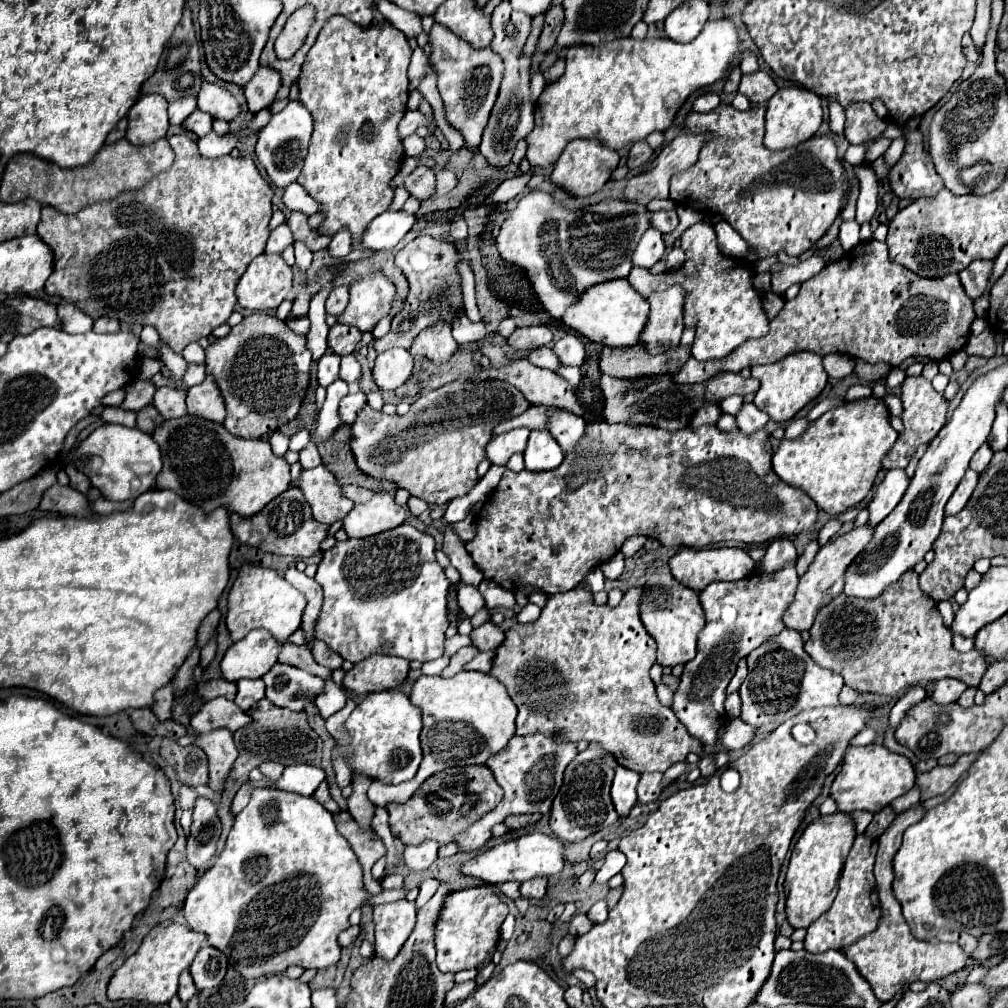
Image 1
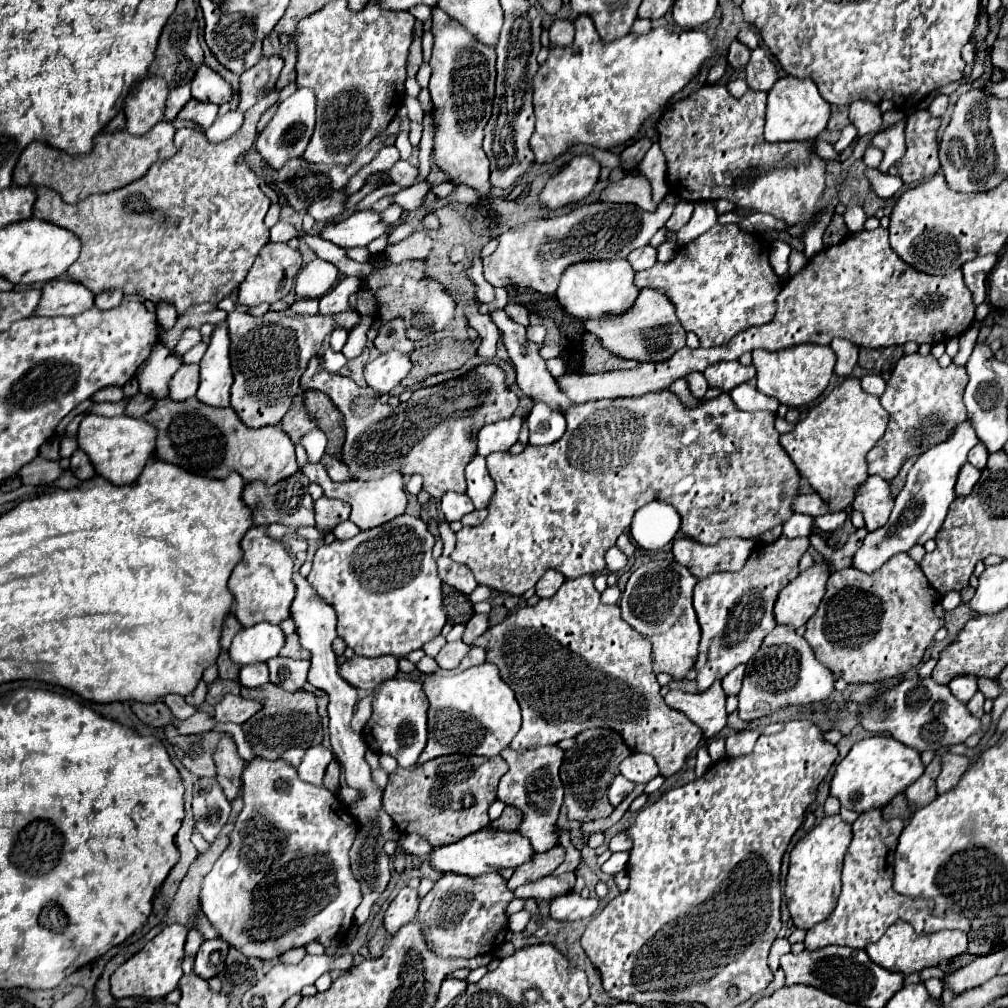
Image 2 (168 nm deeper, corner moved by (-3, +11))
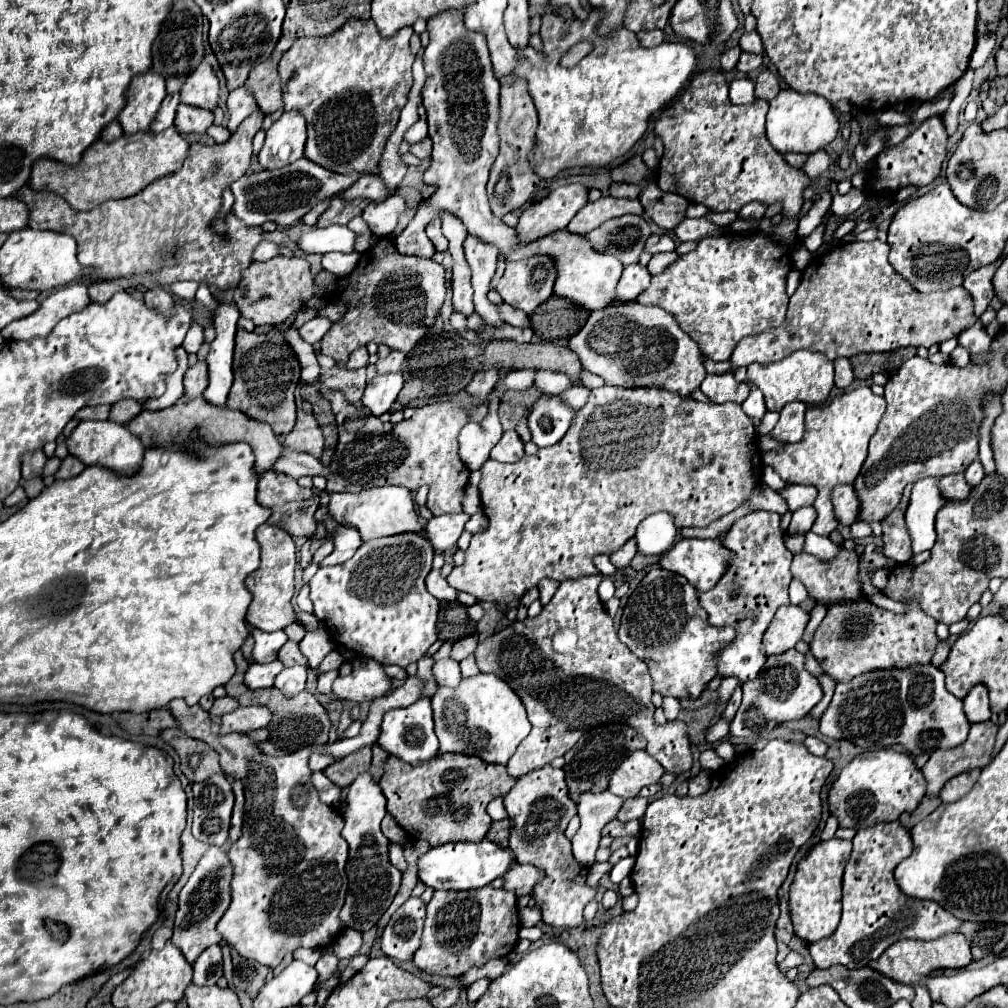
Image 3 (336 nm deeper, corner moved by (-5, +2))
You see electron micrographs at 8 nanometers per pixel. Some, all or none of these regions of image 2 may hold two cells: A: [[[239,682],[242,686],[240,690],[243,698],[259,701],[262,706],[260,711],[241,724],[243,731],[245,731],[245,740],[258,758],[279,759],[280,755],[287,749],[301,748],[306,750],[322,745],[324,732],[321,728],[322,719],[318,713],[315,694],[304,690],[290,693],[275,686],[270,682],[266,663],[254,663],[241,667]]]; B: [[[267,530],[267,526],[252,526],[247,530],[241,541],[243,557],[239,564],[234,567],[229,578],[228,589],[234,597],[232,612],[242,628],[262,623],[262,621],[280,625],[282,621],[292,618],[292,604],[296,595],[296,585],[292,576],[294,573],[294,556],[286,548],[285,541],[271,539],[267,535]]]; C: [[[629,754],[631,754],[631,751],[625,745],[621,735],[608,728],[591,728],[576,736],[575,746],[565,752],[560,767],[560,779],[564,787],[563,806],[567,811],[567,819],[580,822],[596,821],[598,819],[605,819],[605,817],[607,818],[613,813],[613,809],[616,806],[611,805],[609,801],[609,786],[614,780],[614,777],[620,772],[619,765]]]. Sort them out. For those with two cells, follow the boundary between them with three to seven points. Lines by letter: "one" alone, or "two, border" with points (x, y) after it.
A: two, border (269, 682), (255, 688), (242, 687)
B: one
C: one

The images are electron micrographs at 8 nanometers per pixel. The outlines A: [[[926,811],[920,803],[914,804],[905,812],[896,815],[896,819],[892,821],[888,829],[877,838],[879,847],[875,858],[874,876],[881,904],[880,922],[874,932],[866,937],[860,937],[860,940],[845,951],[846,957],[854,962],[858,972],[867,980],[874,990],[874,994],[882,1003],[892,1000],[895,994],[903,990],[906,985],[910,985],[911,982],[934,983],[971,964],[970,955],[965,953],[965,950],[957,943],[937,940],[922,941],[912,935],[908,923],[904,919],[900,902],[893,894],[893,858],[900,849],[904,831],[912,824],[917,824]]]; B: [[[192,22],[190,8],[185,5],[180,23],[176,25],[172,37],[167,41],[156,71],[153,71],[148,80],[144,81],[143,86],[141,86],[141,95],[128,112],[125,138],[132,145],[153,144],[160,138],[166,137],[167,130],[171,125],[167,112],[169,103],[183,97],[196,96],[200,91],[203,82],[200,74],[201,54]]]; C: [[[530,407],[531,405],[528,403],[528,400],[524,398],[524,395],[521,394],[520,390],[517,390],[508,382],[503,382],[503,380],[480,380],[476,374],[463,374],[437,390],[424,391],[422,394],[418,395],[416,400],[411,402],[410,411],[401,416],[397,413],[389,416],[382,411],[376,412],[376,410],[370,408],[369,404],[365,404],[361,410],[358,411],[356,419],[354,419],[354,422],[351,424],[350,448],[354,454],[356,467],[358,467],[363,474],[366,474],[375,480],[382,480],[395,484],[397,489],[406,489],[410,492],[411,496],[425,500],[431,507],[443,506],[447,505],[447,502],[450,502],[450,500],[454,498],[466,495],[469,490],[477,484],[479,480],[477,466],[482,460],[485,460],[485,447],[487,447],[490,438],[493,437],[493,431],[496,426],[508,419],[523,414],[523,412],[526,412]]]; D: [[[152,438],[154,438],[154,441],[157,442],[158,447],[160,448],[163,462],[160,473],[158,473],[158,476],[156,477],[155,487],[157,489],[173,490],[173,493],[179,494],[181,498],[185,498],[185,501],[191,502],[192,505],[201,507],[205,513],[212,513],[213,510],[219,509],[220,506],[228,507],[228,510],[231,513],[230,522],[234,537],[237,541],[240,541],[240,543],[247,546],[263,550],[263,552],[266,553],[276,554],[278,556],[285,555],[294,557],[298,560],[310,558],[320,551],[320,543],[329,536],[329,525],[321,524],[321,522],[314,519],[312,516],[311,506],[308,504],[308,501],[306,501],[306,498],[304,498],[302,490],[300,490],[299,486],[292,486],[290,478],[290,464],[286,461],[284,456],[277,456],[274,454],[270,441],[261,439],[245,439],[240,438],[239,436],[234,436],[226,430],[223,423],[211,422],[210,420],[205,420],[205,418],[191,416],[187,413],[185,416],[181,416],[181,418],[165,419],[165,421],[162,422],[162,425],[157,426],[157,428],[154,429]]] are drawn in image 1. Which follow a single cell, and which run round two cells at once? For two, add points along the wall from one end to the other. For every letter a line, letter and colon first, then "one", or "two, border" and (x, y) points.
A: one
B: two, border (141, 95), (143, 93), (158, 93), (168, 103)
C: one
D: two, border (292, 486), (276, 495), (251, 516), (241, 516), (237, 512), (231, 513)

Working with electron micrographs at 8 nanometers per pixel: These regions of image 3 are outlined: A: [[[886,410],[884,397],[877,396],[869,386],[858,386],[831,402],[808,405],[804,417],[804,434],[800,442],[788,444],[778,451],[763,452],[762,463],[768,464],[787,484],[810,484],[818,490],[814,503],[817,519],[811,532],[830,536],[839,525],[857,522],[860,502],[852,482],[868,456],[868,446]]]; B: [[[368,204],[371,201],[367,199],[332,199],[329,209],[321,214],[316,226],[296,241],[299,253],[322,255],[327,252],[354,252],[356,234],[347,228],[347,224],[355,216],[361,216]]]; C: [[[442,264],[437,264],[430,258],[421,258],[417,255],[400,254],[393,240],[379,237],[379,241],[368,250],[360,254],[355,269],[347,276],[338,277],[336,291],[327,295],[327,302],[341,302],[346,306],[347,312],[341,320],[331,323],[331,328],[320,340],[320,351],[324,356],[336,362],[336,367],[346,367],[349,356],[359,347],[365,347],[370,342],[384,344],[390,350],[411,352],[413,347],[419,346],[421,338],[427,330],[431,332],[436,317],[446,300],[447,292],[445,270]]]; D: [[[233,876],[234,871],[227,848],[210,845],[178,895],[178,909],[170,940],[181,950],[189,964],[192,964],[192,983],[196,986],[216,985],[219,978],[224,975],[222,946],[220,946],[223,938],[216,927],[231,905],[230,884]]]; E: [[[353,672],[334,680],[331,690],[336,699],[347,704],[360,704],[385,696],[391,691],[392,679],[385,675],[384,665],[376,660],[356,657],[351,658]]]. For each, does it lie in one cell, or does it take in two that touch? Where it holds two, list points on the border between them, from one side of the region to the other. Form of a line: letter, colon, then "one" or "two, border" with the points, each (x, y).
A: two, border (851, 484), (838, 483), (829, 492), (833, 517), (840, 524)
B: two, border (346, 225), (330, 225), (315, 226)
C: one
D: two, border (219, 944), (209, 945), (192, 962), (192, 965)
E: one

